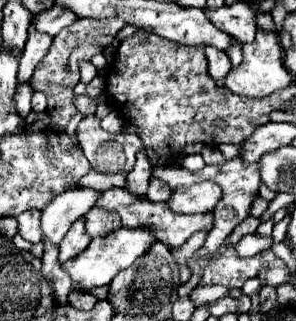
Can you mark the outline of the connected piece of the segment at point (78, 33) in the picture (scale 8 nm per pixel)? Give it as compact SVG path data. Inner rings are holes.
M110 17L110 19L76 19L72 25L64 27L64 31L60 31L46 57L38 63L38 67L34 69L34 75L30 79L30 85L34 91L44 91L48 97L48 115L50 115L50 125L52 129L64 129L70 121L70 117L76 113L76 105L74 105L74 87L80 81L80 61L90 61L98 51L102 51L106 45L110 45L114 41L116 31L120 31L124 27L124 19L122 17Z

